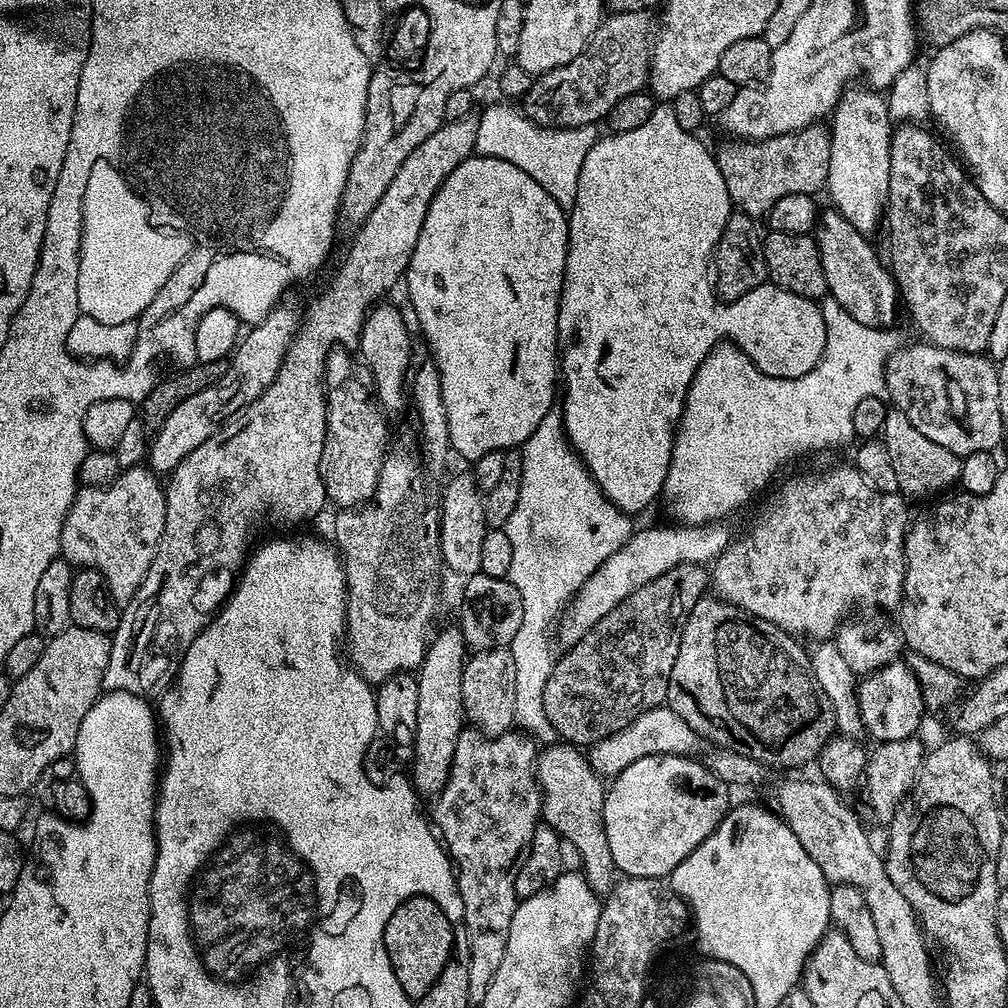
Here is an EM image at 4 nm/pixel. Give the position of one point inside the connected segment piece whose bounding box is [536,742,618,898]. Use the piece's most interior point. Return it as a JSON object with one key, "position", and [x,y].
{"position":[572,794]}

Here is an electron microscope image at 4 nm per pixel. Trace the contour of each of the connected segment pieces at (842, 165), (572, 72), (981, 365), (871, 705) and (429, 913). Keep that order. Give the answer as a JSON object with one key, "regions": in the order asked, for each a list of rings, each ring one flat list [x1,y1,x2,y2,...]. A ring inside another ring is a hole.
{"regions":[[[849,86,840,95,831,120,828,142,830,170,826,185,826,193,832,199,829,200,831,207,840,212,854,230,872,234,879,224,881,227,888,203,894,121,888,112,887,99,871,87]],[[648,12,605,15,578,58,533,79,532,89,522,98,524,115,544,128,599,125,621,98,641,91,649,83,650,41,654,36,654,20,650,17]],[[919,342,920,344,912,344,901,346,893,352,892,357,884,363,884,377,886,378,886,386,888,387,887,399,891,401,894,408,906,414,910,418,916,430,924,434,930,441,937,443,939,446,952,450,954,454,961,458,974,454,975,452,992,452,1000,444,1000,439,1006,436,1006,430,1002,426,1002,414,998,406,998,374,996,373,996,364,993,363,987,355,977,354,975,352,955,352,954,350,946,350,940,348,937,344,929,344,927,342]],[[904,662,886,664,876,672,869,672,867,676,859,681,856,689,856,697,858,698,858,706,862,714,864,731,869,737,872,735,874,738,873,741,876,742,911,740,917,735,916,731,919,730,924,716,926,717,924,699,922,698,922,690,918,686,918,678,914,678,914,674,908,669,907,663]],[[416,896,401,903,384,927,384,948,399,985,411,1000,420,999,430,990,451,959,454,927,445,912,443,905,426,896]]]}

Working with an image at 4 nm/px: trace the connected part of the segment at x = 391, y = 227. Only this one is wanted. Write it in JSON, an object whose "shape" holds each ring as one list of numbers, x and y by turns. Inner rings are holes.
{"shape":[[475,115,449,120,441,124,438,130,434,130,434,134,430,134,430,138,422,142,422,146,414,149,410,158,402,162,402,166,398,166,398,174,394,174,390,186,386,186,386,194,378,198,378,206,374,206,364,223,355,229,353,236,356,237,348,248,348,257,341,262,332,285,309,306,308,313,303,313,300,329,278,370,278,378,257,400,250,402,219,430,213,431,212,436,206,438,202,446,198,446,198,450,190,450,190,454,186,454,175,472,171,473,169,480,172,481,167,481,164,493,166,526,162,530,154,562,150,562,150,570,146,570,146,578,142,578,142,586,138,586,129,604,123,605,120,624,111,633,112,649,108,664,118,664,120,654,124,654,124,640,132,638,136,622,150,622,148,628,154,630,154,634,162,636,162,646,185,656,192,639,206,627,213,613,232,595,238,573,246,563,244,543,248,540,248,527,259,516,264,515,268,515,276,524,300,524,303,520,314,519,323,510,328,500,320,473,328,405,324,386,324,363,328,361,330,353,341,346,359,345,360,331,369,312,377,302,387,297,384,295,395,284,401,283,408,270,418,234,422,234,422,222,426,222,426,210,434,194,454,170,454,166,476,152,477,138,478,119]]}

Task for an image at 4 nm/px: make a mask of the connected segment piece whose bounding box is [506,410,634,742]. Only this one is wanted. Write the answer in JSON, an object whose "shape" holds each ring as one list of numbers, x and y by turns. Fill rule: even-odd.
{"shape":[[559,411,548,412,546,418,542,418,538,430,530,434,530,438,519,451,522,454,522,490,518,490,518,506,514,506,514,514,510,514,506,529,510,546,514,546,514,559,510,561,507,579,511,580,518,594,522,594,524,611,522,626,518,626,518,634,514,634,510,645,514,658,514,710,516,724,527,735,540,742,552,742,557,739,557,735,554,726,550,726,550,718,546,718,542,694,558,659,557,653,552,653,554,629,576,593,590,578,590,574,594,574,598,566,602,566,631,538,634,525,629,513,614,507,605,498,598,482,589,474,588,467,572,449,568,436,564,433,563,415]]}

